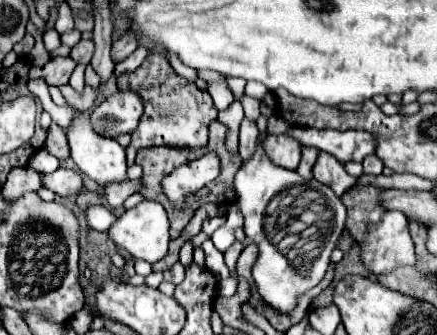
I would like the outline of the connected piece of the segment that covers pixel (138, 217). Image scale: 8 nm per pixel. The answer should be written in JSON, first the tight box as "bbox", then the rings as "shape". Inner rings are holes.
{"bbox":[109,201,169,263],"shape":[[[141,201],[137,207],[127,209],[119,215],[119,219],[109,227],[109,239],[131,253],[135,259],[143,259],[147,263],[155,263],[165,257],[169,245],[169,219],[161,203],[155,201]]]}

